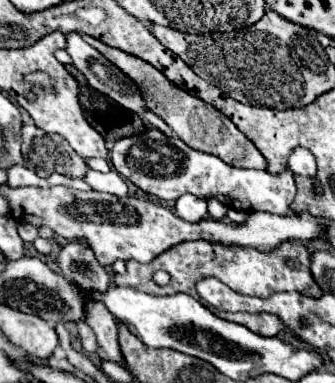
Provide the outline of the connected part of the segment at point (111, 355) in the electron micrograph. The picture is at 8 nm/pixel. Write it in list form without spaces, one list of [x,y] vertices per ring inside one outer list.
[[[87,304],[87,324],[97,336],[97,344],[103,350],[105,360],[123,366],[123,354],[117,340],[117,322],[103,308],[103,304]]]

